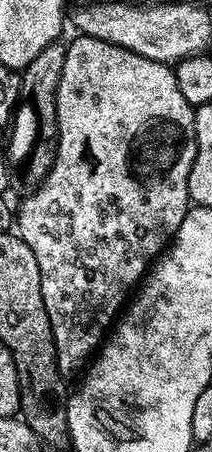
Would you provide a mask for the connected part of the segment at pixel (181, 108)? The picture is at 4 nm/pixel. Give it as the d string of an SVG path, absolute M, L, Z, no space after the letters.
M78 35L74 40L69 40L64 57L64 73L60 73L60 85L56 93L56 121L58 148L54 163L45 181L33 188L22 204L17 204L16 231L28 245L28 249L36 253L36 265L40 265L42 274L40 289L44 293L44 309L48 309L48 321L52 325L52 337L56 345L56 365L63 380L70 381L74 374L77 376L91 362L104 336L119 318L128 296L139 286L151 264L166 250L174 234L180 229L186 212L190 210L192 204L188 193L188 173L192 173L192 161L196 157L196 129L194 108L188 101L184 101L184 93L180 93L173 70L167 64L140 57L140 53L120 49L120 45L112 45L108 41L96 41L96 37L87 35Z

